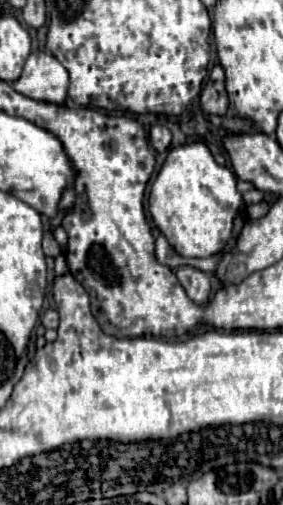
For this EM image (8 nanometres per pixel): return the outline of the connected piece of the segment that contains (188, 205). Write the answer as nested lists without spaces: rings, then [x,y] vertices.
[[[196,142],[196,144],[186,144],[184,148],[172,148],[166,156],[166,162],[162,170],[158,172],[152,188],[150,188],[150,214],[158,230],[166,236],[170,246],[184,258],[210,258],[218,252],[224,250],[228,240],[232,238],[232,228],[234,228],[234,218],[242,210],[242,194],[236,188],[236,176],[230,168],[218,166],[208,150],[206,144]]]

